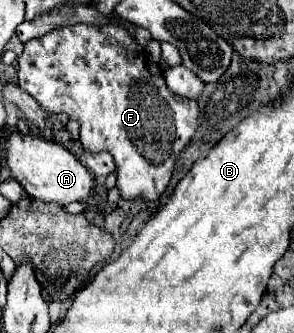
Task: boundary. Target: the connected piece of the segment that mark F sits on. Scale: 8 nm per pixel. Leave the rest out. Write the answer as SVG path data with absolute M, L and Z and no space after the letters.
M109 18L109 24L77 24L53 30L41 38L29 40L19 58L19 88L37 100L45 112L63 112L79 122L81 144L87 152L107 150L117 162L117 188L121 198L159 200L169 184L173 162L197 130L199 106L195 100L173 94L161 74L151 74L143 46L121 24Z

